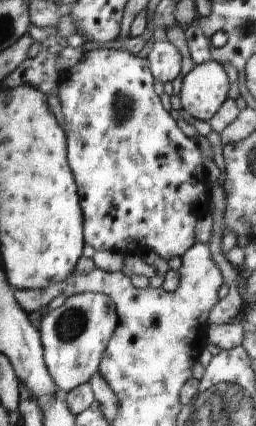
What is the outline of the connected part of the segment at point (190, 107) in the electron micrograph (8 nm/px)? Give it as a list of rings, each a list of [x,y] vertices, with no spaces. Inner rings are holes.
[[[211,60],[194,65],[182,80],[182,109],[193,118],[208,121],[228,99],[229,85],[223,64]]]

